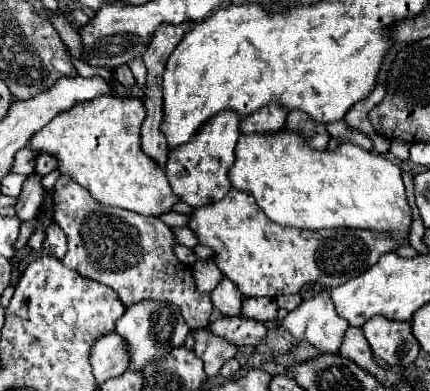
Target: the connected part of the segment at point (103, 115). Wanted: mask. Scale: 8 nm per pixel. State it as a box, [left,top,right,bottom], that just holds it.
[28,94,178,216]

